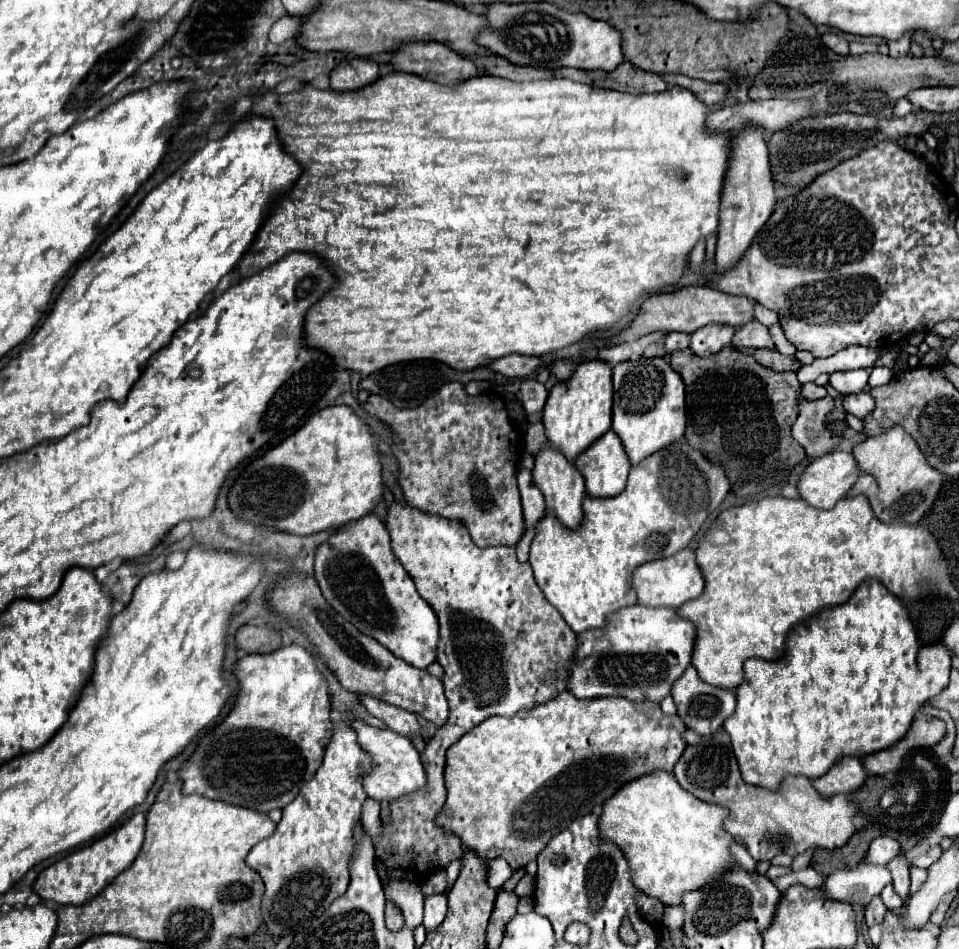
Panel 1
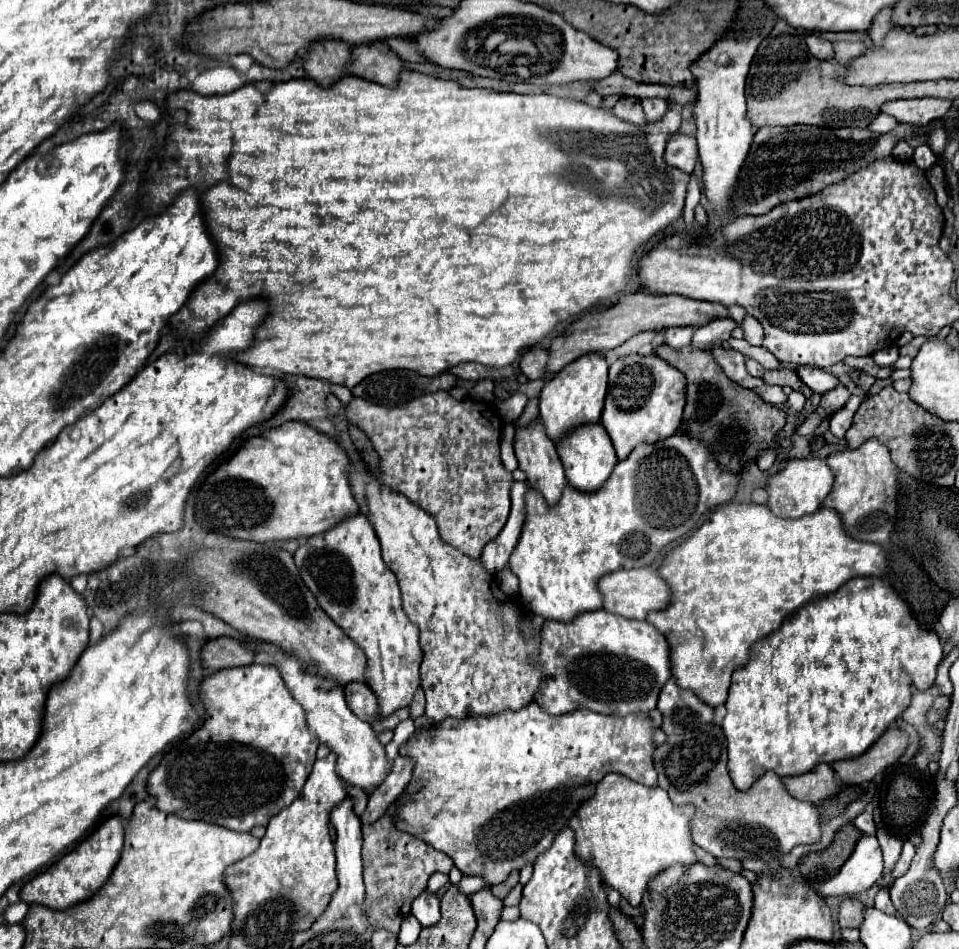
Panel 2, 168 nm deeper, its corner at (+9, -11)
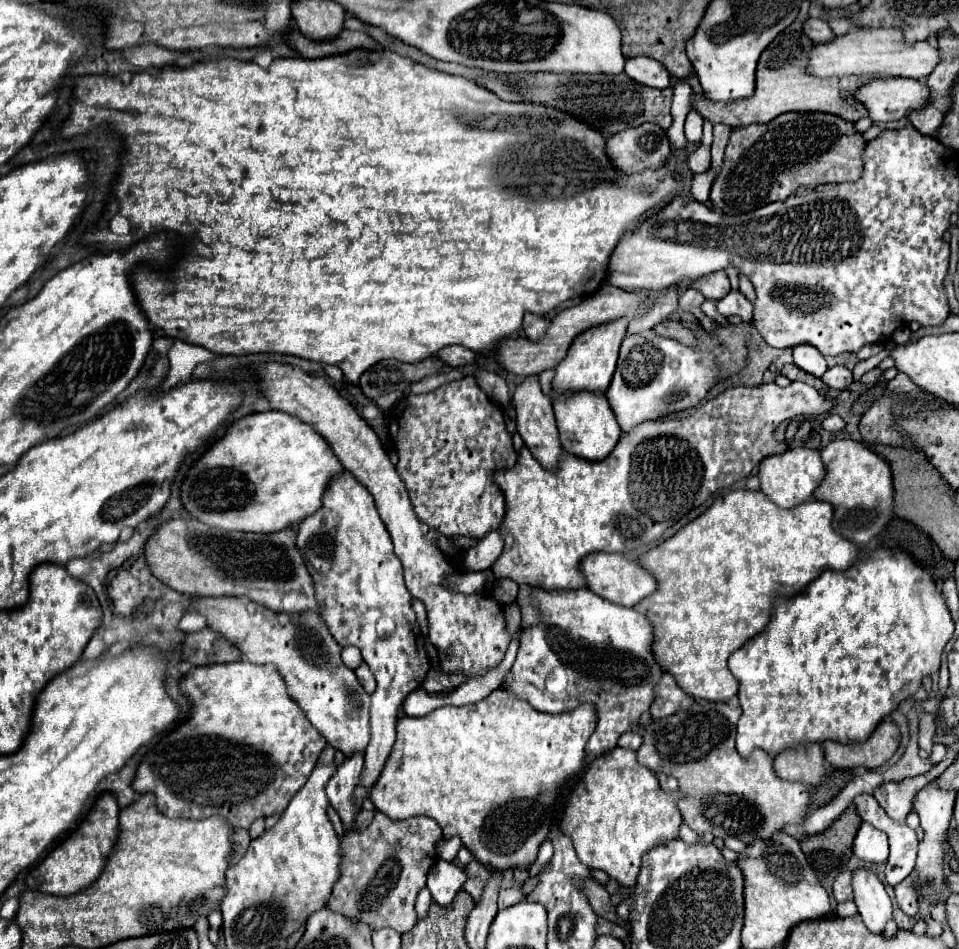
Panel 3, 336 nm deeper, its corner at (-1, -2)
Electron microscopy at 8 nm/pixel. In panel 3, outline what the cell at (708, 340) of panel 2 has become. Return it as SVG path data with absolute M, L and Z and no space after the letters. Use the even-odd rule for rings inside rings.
M730 291L728 293L728 297L724 297L724 299L720 299L718 303L716 303L716 307L718 307L718 313L722 315L722 317L730 317L730 315L738 315L738 317L742 317L742 321L752 321L752 305L750 305L750 301L740 293L740 291Z

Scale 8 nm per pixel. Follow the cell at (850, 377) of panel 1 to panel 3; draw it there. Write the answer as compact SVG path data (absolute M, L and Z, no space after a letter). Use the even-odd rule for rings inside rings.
M800 345L794 349L794 363L804 369L806 373L812 373L816 377L822 377L828 371L828 363L824 355L818 353L818 349L812 349L812 345Z

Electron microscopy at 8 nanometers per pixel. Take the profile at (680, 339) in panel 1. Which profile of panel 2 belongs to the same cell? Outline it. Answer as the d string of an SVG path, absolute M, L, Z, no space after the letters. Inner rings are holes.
M686 326L670 328L670 330L666 330L666 344L672 346L672 348L684 348L684 346L690 346L692 334L694 334L694 328L686 328Z

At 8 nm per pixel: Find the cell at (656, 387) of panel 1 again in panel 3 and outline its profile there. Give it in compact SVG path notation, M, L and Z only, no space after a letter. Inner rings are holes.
M750 323L738 327L728 325L712 333L712 339L700 341L700 349L688 349L678 341L644 331L638 335L626 335L620 347L620 359L606 399L618 419L624 433L630 433L644 421L654 421L670 413L696 407L708 393L708 389L720 379L738 373L746 359L746 337Z

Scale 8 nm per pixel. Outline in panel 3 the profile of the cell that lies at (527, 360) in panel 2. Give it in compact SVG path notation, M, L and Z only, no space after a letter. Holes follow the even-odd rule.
M532 313L524 315L524 335L530 341L542 341L546 331L548 331L548 323L544 317L536 317Z

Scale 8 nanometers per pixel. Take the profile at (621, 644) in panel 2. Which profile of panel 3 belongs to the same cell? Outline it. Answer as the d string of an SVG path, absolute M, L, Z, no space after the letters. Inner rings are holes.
M534 589L532 597L540 607L542 623L522 631L520 649L508 677L508 691L526 697L534 709L544 713L564 713L578 703L594 703L598 709L598 725L588 741L586 759L590 763L604 751L614 749L618 737L630 731L654 703L654 687L664 673L652 653L654 627L636 609L610 603L590 589L576 589L576 593L544 593L542 589Z

